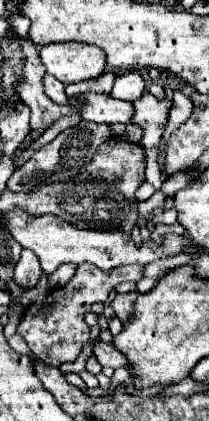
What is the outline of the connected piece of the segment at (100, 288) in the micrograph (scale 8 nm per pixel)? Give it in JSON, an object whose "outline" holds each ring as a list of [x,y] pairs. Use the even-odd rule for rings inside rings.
{"outline":[[[81,263],[77,267],[77,273],[73,275],[73,279],[59,287],[53,289],[39,305],[29,305],[19,321],[17,333],[27,341],[29,349],[33,351],[35,359],[43,361],[45,365],[53,365],[59,367],[61,363],[71,363],[81,355],[81,349],[87,345],[89,341],[89,327],[83,321],[85,313],[91,311],[91,305],[97,301],[105,301],[109,291],[119,285],[121,281],[131,281],[129,277],[135,277],[135,283],[143,277],[143,265],[135,263],[135,265],[121,265],[113,271],[101,271],[89,263]]]}

